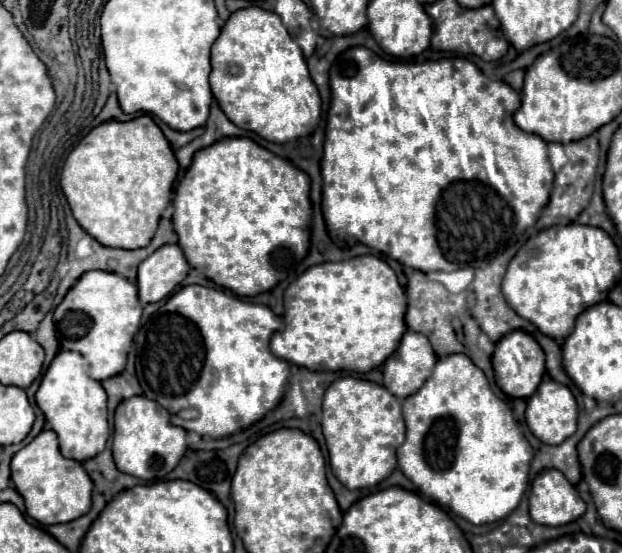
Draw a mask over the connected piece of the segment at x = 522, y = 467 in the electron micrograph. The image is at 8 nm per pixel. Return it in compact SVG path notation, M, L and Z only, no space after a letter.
M463 353L447 355L437 361L425 385L403 401L407 439L397 449L399 469L429 499L449 507L473 525L485 525L507 517L521 501L529 483L533 449L517 429L511 409L491 391L485 373Z

